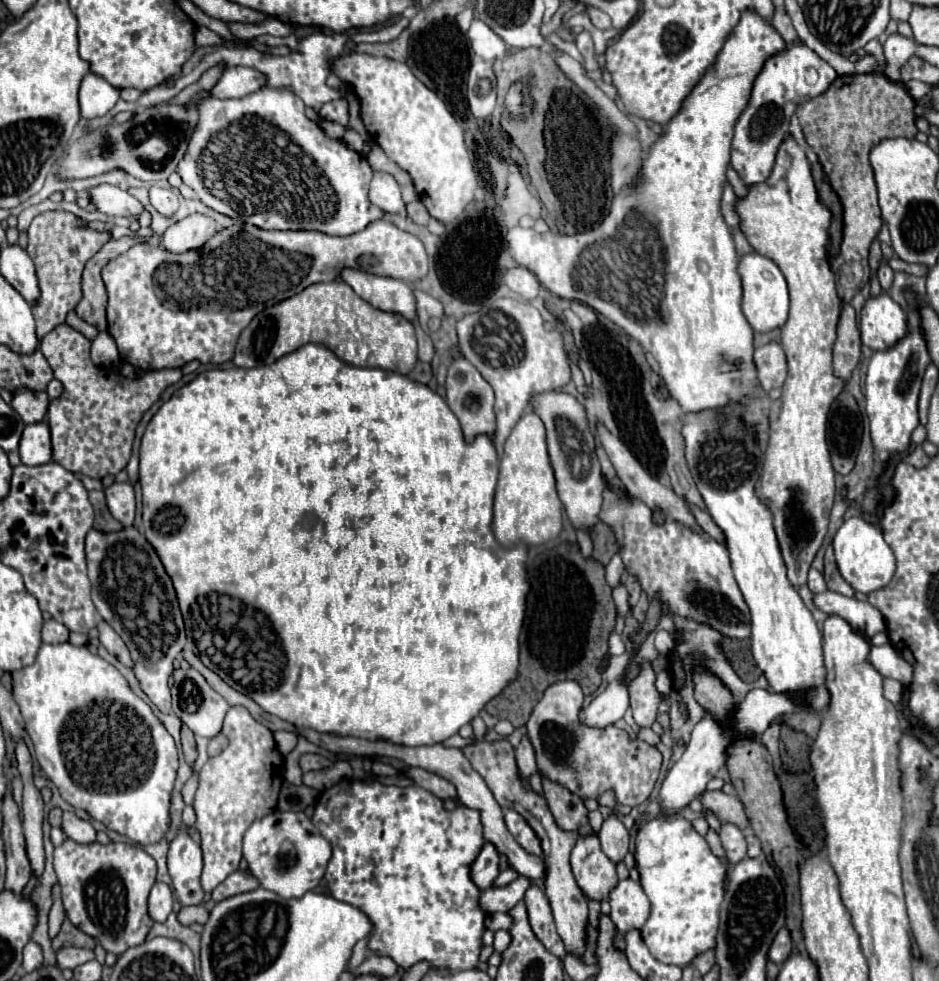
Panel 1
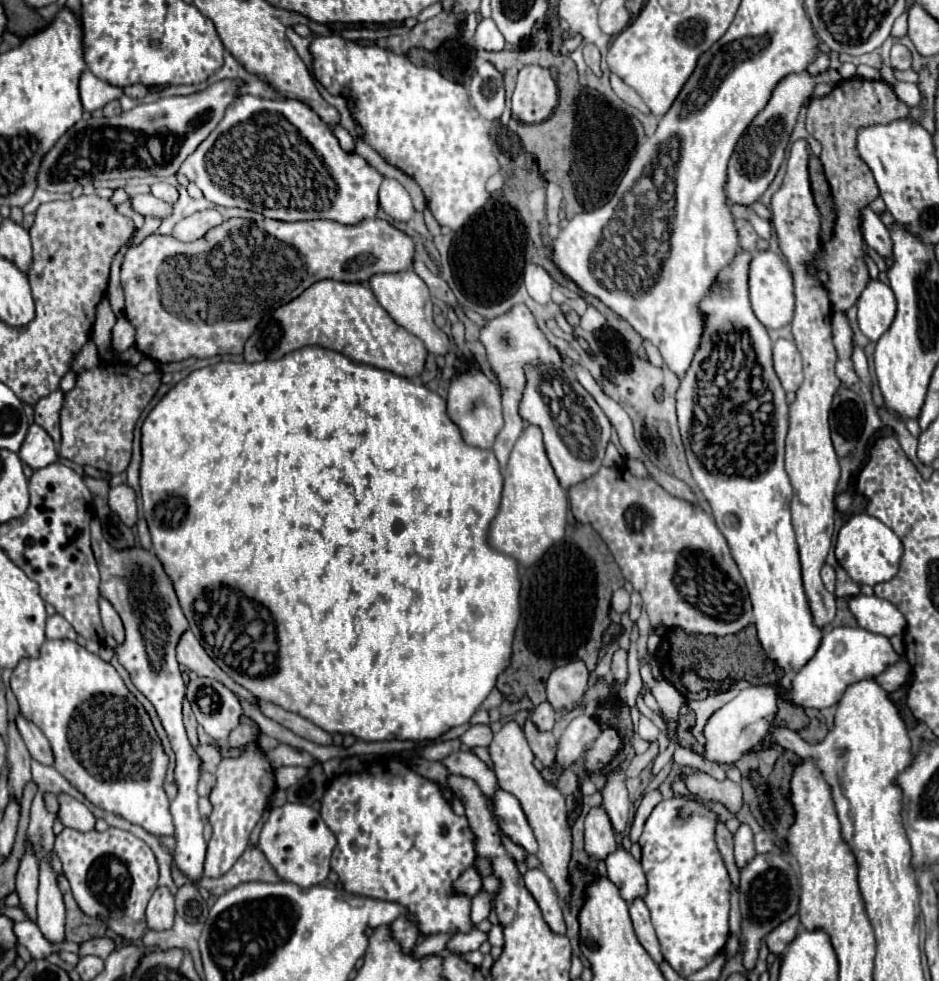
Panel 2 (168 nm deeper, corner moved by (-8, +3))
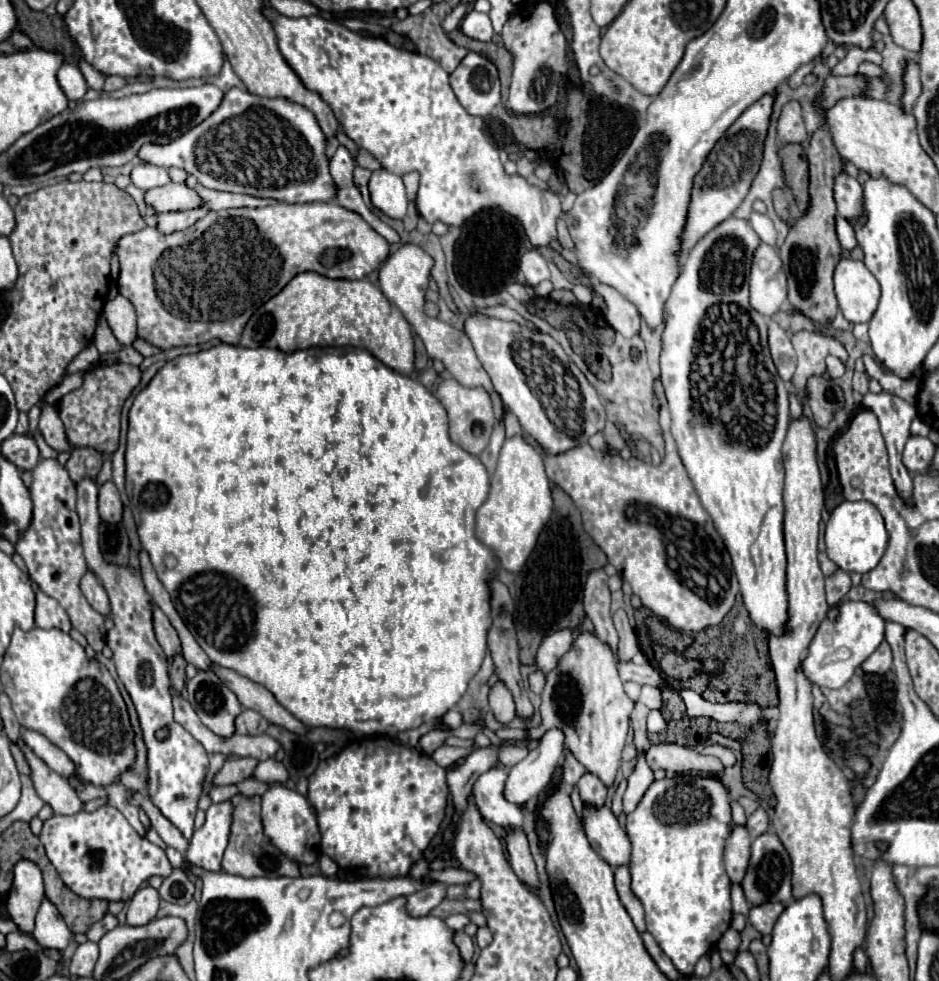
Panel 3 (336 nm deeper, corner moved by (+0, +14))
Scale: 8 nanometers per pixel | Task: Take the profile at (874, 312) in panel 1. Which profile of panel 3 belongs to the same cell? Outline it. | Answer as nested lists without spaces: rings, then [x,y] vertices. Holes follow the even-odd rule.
[[[849,256],[841,258],[835,266],[833,280],[835,280],[835,298],[837,298],[837,304],[839,304],[839,310],[843,312],[843,316],[853,324],[869,322],[877,308],[877,302],[879,302],[879,282],[867,270],[867,266],[863,262],[851,260]]]

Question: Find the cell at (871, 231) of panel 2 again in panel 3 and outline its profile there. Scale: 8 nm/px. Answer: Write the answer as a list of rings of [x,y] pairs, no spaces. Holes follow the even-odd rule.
[[[839,172],[835,176],[833,196],[837,204],[837,214],[847,218],[849,222],[859,216],[859,208],[863,208],[863,188],[853,176],[849,176],[847,172]]]

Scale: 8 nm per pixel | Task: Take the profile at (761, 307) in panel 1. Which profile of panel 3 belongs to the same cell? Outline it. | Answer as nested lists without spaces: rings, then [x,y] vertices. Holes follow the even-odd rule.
[[[761,244],[751,266],[751,306],[763,316],[773,316],[787,300],[787,276],[777,250]]]

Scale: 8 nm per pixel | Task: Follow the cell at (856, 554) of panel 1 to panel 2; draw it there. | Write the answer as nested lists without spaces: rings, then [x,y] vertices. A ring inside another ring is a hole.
[[[859,513],[853,515],[839,531],[837,535],[837,545],[835,545],[835,555],[839,565],[851,575],[853,581],[857,581],[859,585],[877,585],[883,581],[891,581],[897,571],[899,571],[899,561],[903,555],[903,545],[899,541],[899,537],[887,527],[883,525],[879,519],[867,515],[867,513]]]

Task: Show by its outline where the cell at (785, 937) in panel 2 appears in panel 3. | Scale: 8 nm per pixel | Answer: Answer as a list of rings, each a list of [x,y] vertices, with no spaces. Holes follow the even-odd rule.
[[[765,902],[765,904],[759,904],[759,906],[751,906],[749,922],[761,934],[771,934],[771,928],[775,926],[775,920],[779,918],[779,912],[783,912],[781,902]]]

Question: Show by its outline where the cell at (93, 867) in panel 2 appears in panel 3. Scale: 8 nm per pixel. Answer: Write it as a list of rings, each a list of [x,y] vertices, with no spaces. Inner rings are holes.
[[[109,804],[95,812],[81,810],[73,816],[51,816],[43,822],[39,840],[61,880],[83,898],[129,900],[149,876],[167,878],[173,872],[165,850],[139,836],[125,816]]]

